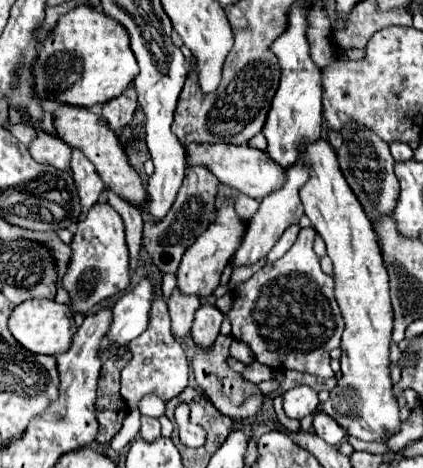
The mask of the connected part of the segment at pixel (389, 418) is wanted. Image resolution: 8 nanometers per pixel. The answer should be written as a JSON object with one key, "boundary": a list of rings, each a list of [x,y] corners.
{"boundary":[[[317,139],[303,147],[299,151],[301,163],[305,163],[305,169],[309,171],[309,179],[301,189],[301,201],[305,207],[305,215],[311,219],[313,229],[323,237],[327,245],[327,255],[333,261],[335,269],[335,297],[341,307],[343,319],[345,319],[345,331],[341,339],[341,371],[343,377],[339,379],[337,387],[331,391],[331,397],[327,403],[321,405],[321,409],[327,415],[331,415],[349,435],[359,437],[363,441],[389,441],[389,437],[399,431],[401,419],[399,419],[399,407],[391,397],[391,377],[389,377],[389,343],[391,343],[391,329],[393,329],[393,309],[389,299],[389,275],[383,261],[381,245],[377,241],[375,229],[369,221],[369,217],[363,211],[363,205],[353,195],[349,183],[345,181],[339,161],[335,155],[335,149],[327,139]]]}

